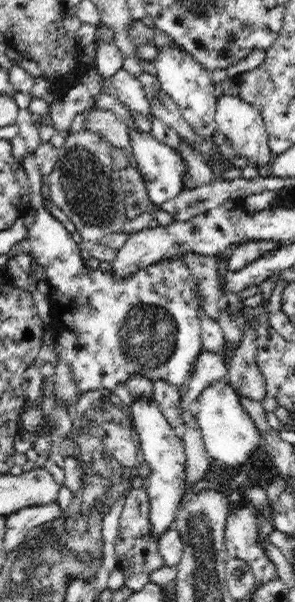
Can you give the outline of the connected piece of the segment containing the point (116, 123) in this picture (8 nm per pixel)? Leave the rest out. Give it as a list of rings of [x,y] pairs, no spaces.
[[[94,107],[91,120],[85,129],[102,136],[112,147],[123,149],[131,156],[128,128],[112,111]]]

